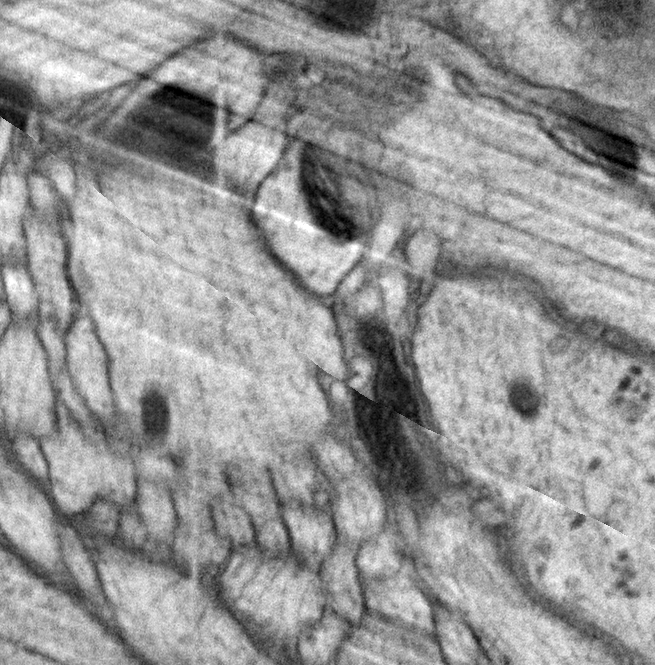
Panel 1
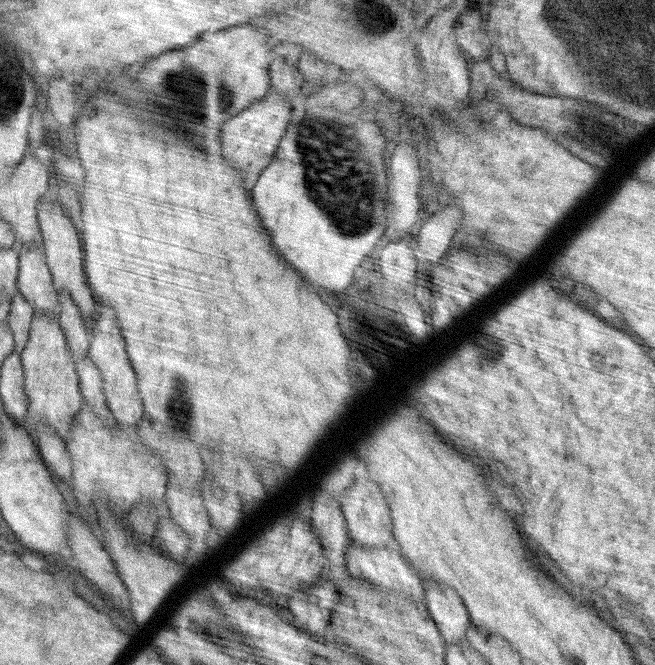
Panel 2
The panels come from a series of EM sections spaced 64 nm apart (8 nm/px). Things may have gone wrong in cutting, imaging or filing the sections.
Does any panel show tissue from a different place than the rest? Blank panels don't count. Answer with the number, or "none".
none

